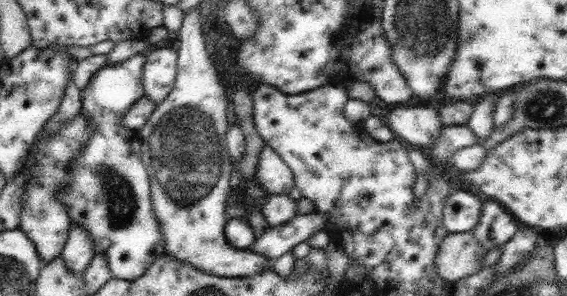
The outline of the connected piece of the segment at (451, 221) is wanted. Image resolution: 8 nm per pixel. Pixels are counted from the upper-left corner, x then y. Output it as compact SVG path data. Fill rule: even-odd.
M457 191L451 193L445 199L445 207L441 213L443 227L447 233L467 233L477 227L479 215L481 215L481 199L467 193L467 191Z

